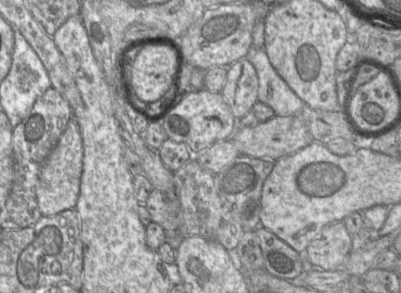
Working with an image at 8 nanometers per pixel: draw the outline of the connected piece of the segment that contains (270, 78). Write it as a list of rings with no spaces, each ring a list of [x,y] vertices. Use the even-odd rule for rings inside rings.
[[[252,46],[245,58],[252,63],[258,75],[258,101],[270,106],[276,116],[299,114],[305,102],[277,73],[264,48]]]

